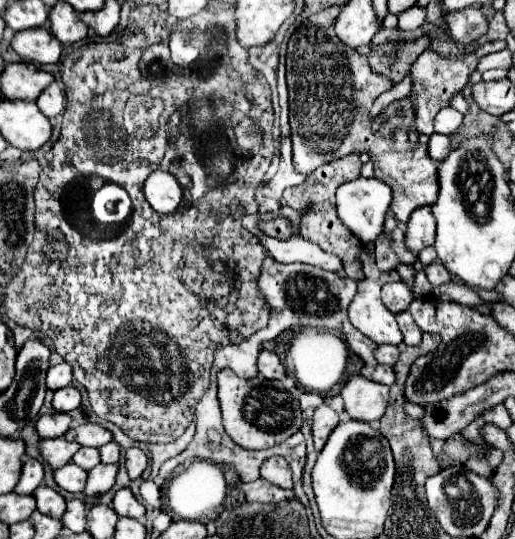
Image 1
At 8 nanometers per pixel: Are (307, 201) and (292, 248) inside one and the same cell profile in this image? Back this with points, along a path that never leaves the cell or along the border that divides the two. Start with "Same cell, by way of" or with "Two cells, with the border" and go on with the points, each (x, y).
Two cells, with the border (292, 208), (304, 212), (300, 222), (300, 236), (317, 244), (322, 250), (339, 256), (344, 261), (343, 272)

